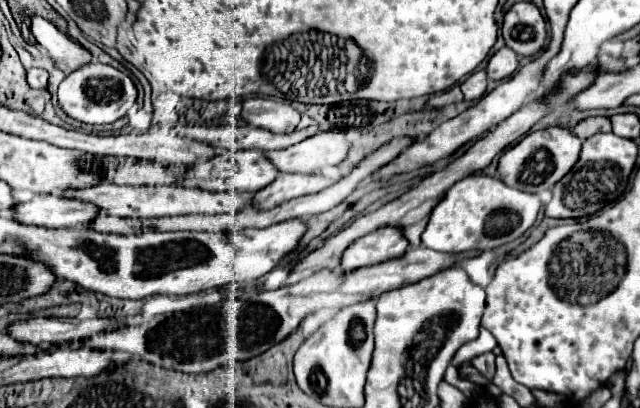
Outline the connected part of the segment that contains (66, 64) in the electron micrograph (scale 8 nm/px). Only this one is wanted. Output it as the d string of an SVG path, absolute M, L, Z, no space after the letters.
M32 16L32 34L38 42L38 46L50 56L50 60L56 64L58 70L70 74L86 64L90 64L92 54L76 44L72 38L68 38L58 26L48 22L42 16Z

